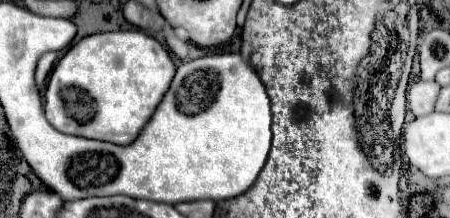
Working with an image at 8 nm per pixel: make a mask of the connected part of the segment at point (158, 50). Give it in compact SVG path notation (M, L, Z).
M140 29L88 35L54 67L46 89L46 117L62 133L128 145L154 115L174 73L170 53Z

